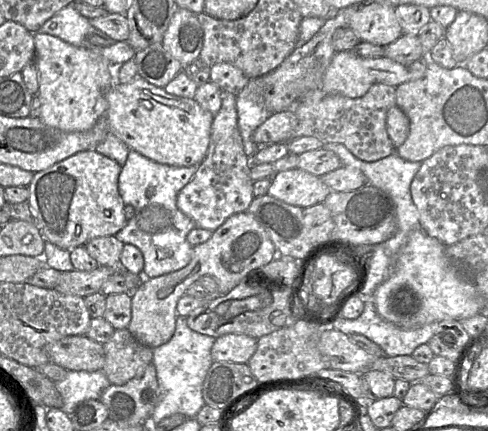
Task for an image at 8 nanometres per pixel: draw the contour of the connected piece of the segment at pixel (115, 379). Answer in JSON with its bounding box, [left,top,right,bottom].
[102,329,153,385]

